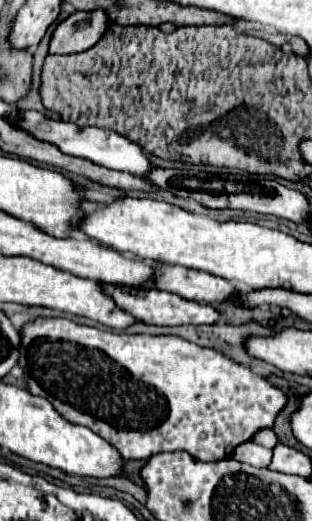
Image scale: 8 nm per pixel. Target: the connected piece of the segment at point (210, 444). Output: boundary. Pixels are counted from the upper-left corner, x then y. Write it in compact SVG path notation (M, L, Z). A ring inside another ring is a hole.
M39 318L35 322L29 322L23 332L21 332L21 346L19 346L19 366L27 372L29 376L29 392L41 398L47 398L55 410L67 418L69 422L81 424L91 428L95 434L99 434L101 438L105 438L107 442L111 442L125 460L147 460L155 454L161 452L175 452L175 450L185 450L189 452L193 458L203 460L203 462L213 462L213 460L223 460L229 458L233 454L233 450L243 444L253 440L253 436L263 430L263 428L273 428L273 422L277 418L277 414L287 406L287 394L281 392L279 388L275 388L267 378L255 374L249 366L237 364L231 358L227 358L225 354L211 350L211 348L201 348L195 346L179 336L145 336L145 334L117 334L111 330L97 330L91 326L81 326L75 324L67 318Z

